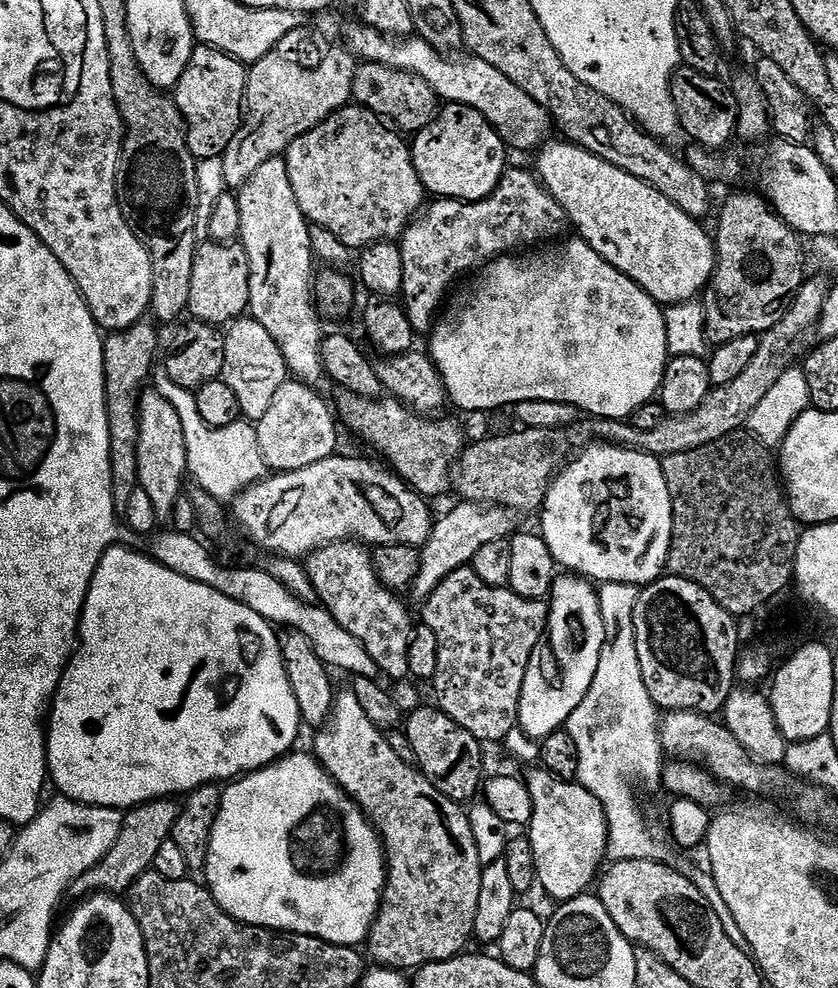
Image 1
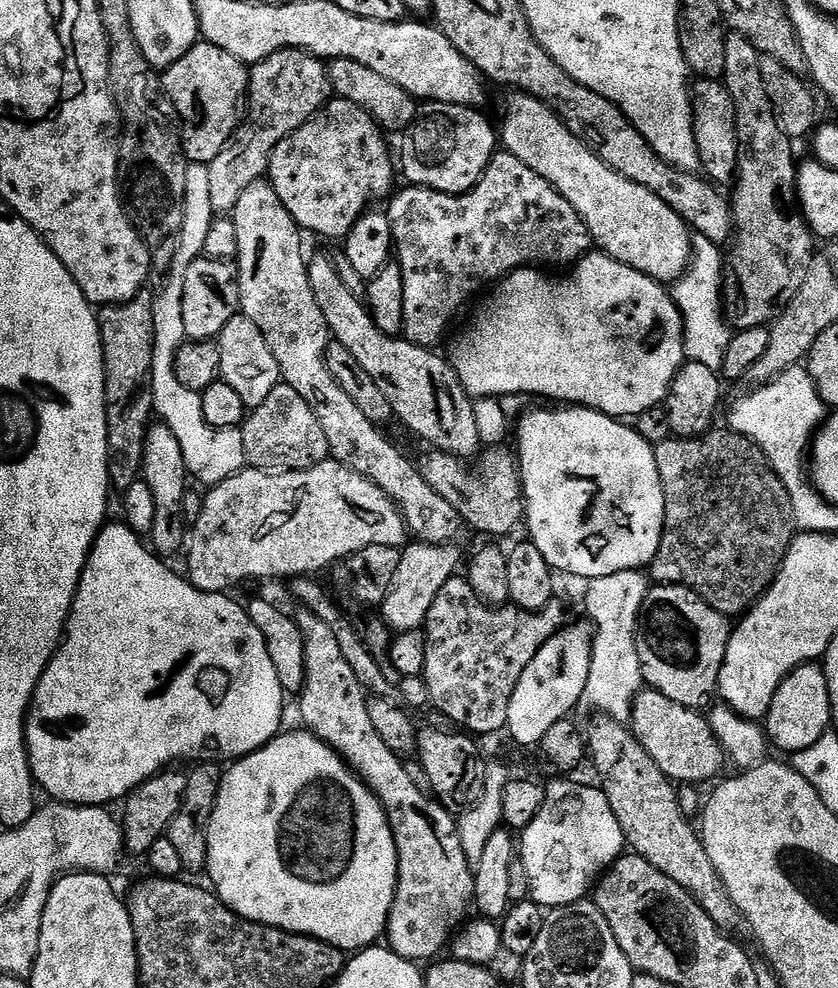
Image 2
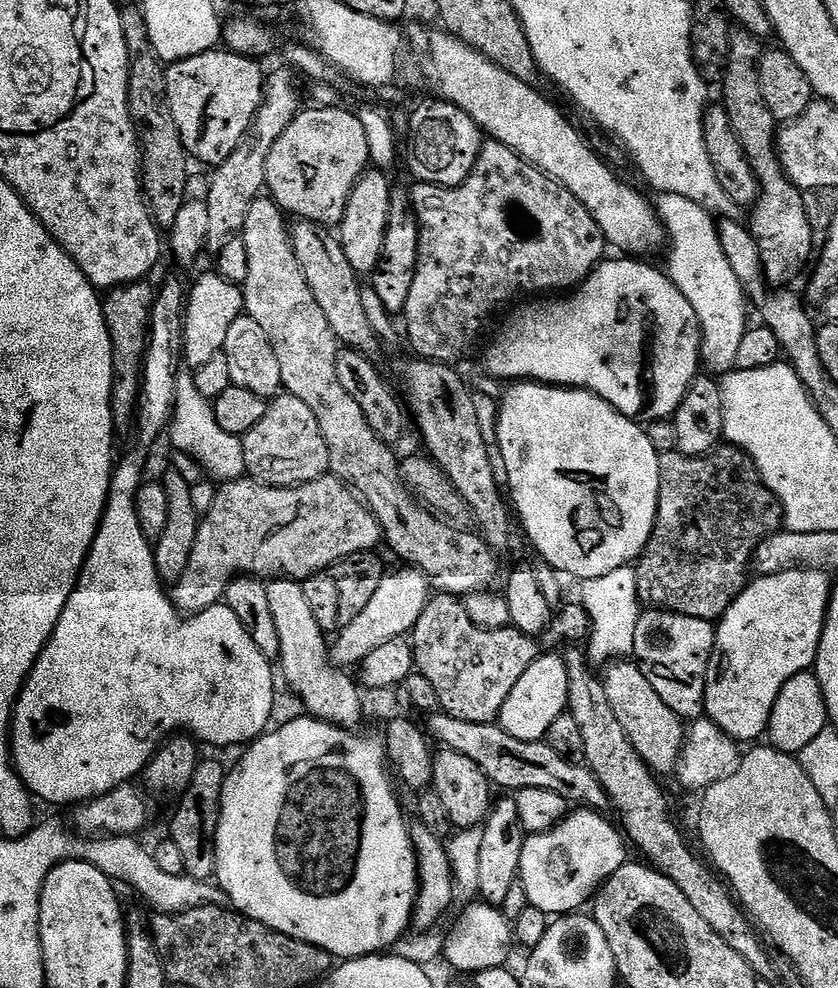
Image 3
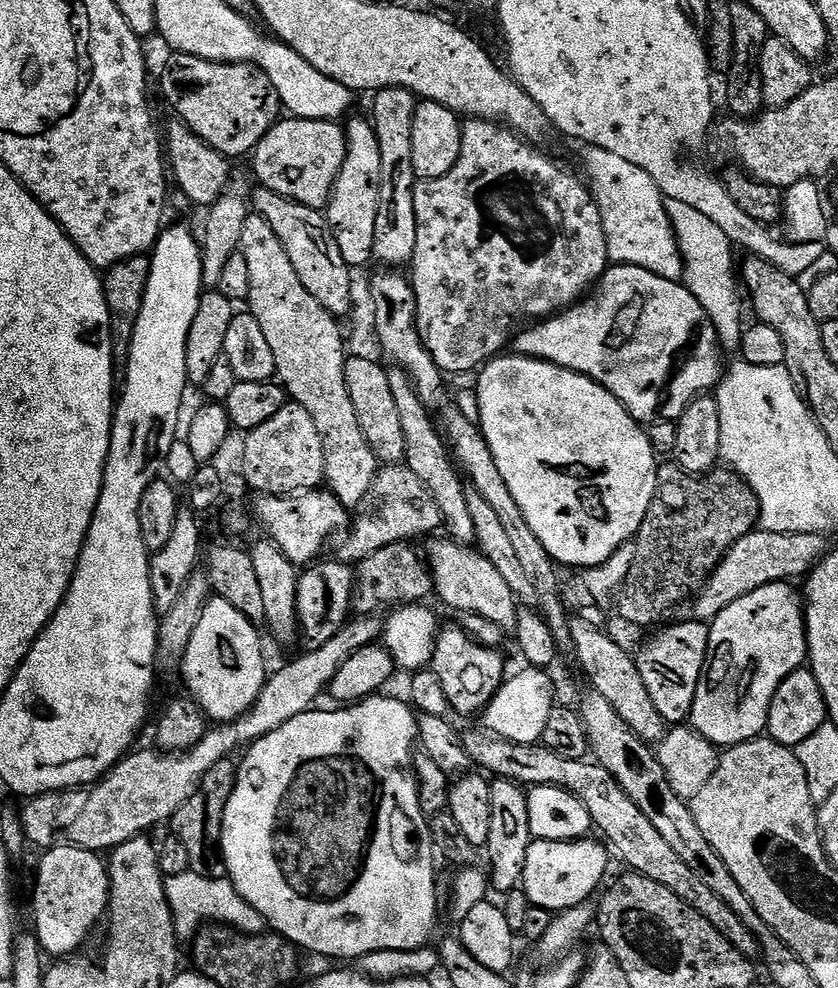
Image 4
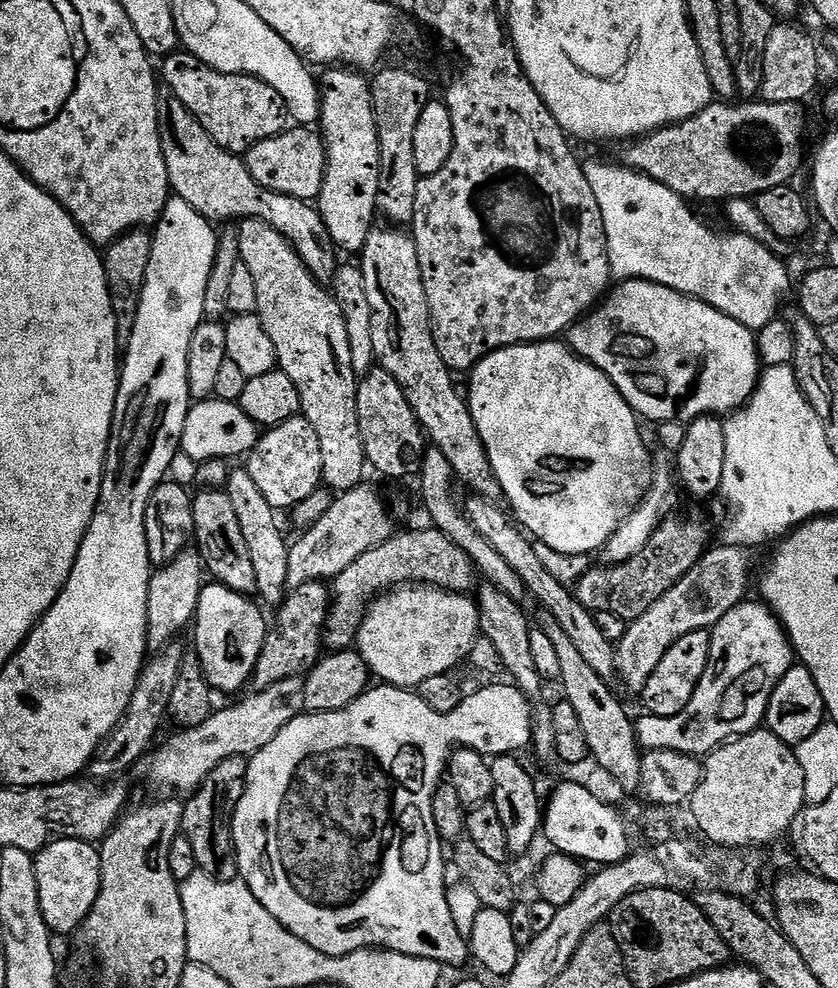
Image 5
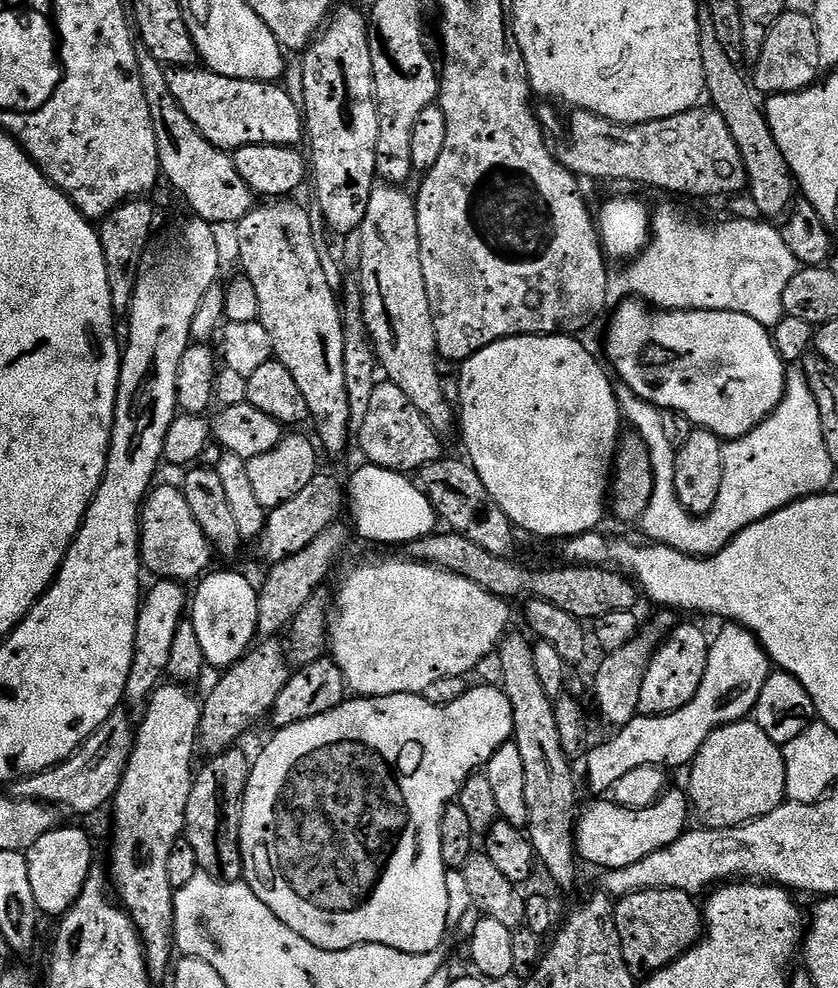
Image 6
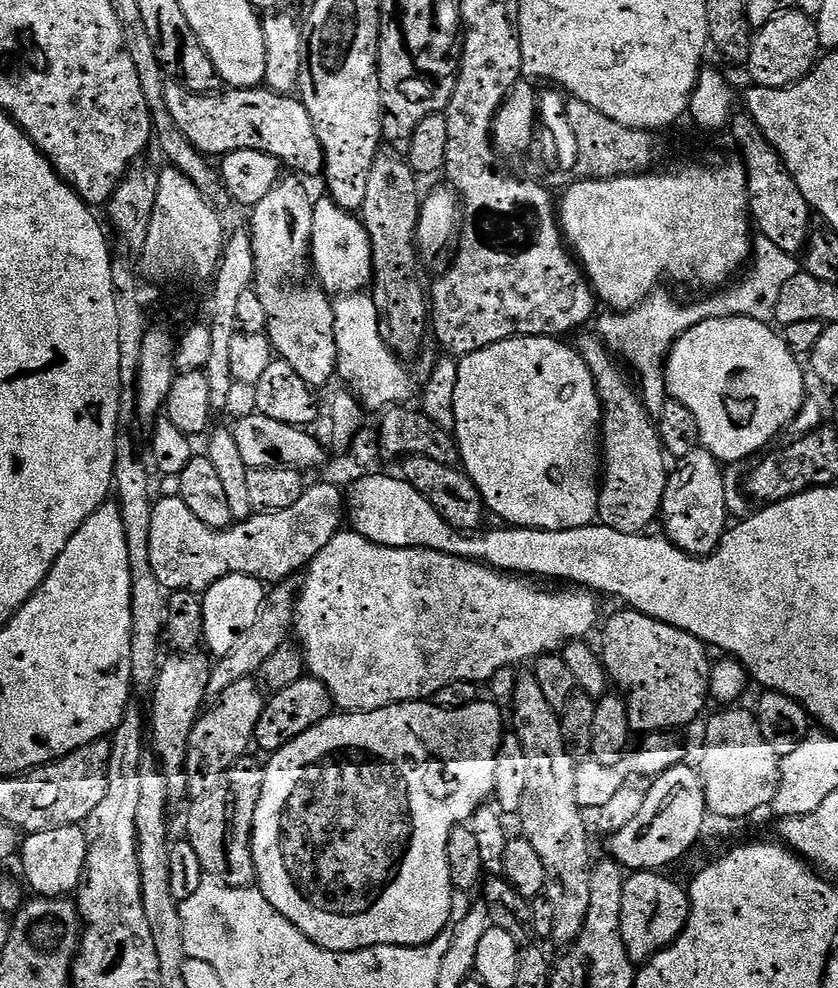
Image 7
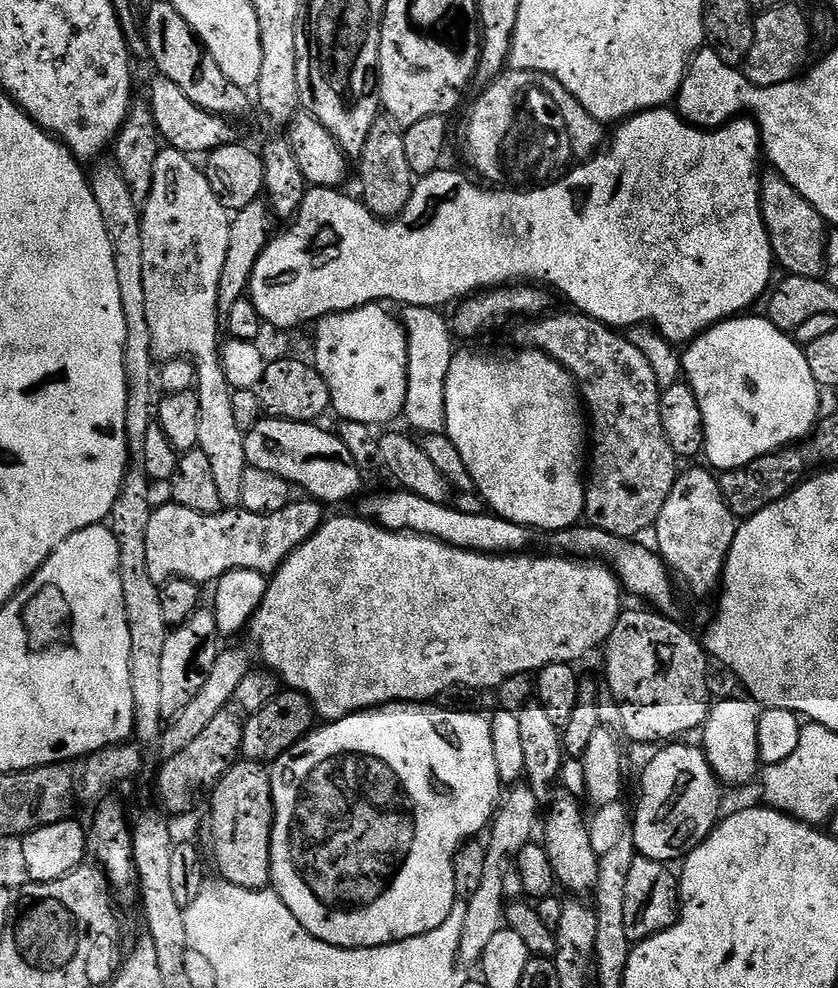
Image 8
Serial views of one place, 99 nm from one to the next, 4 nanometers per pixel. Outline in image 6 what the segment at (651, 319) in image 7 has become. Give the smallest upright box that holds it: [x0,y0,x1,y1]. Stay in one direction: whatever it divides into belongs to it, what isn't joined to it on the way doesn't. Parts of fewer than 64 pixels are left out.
[624,208,798,328]

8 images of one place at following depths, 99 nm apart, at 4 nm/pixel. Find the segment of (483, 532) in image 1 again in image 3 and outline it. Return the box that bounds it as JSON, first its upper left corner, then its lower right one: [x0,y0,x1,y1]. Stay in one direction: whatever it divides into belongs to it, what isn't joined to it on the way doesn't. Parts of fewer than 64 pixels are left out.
[330,566,430,670]

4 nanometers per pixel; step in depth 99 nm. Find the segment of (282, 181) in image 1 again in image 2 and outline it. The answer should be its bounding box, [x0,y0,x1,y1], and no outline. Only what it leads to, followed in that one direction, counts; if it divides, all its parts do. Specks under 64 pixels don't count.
[234,179,462,545]

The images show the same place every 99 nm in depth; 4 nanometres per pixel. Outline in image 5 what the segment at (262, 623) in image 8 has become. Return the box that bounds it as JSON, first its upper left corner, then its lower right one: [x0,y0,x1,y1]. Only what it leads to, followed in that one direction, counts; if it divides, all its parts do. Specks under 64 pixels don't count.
[355,584,480,690]

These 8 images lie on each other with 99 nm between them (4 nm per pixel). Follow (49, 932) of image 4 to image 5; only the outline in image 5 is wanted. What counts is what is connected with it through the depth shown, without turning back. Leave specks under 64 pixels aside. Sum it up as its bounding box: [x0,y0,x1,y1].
[35,840,100,934]

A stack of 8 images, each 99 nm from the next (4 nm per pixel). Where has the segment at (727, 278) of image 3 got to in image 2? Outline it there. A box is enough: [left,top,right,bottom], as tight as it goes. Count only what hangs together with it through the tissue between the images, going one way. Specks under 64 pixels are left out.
[671,235,734,370]

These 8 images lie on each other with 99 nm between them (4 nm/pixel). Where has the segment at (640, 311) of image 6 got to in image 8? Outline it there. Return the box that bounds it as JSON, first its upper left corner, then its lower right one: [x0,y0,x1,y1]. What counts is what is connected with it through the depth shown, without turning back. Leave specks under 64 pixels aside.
[682,314,822,470]

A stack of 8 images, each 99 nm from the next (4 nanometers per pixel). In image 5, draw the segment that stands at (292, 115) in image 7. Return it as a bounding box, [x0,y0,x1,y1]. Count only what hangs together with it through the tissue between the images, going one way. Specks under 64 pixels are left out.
[162,50,285,153]

